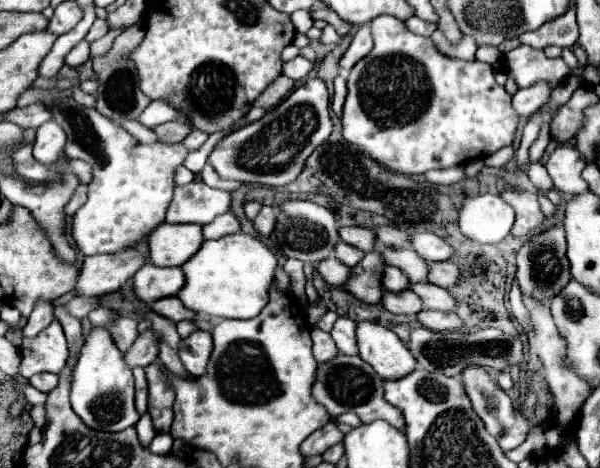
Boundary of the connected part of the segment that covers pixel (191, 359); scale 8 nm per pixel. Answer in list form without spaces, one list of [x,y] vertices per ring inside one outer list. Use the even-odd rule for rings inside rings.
[[[193,331],[187,339],[181,341],[181,351],[179,357],[185,365],[185,369],[193,375],[193,377],[201,377],[205,375],[209,357],[213,353],[213,339],[209,331]]]

